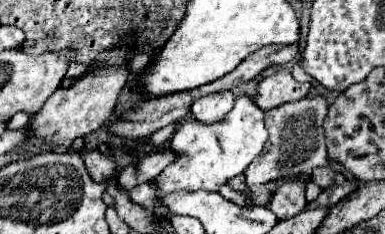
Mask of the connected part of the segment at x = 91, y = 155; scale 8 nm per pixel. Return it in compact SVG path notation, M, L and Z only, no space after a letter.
M85 148L83 152L79 152L79 154L81 154L81 158L83 158L85 166L87 166L89 176L91 176L95 182L103 182L103 180L107 180L107 178L113 176L115 162L113 162L111 158L103 156L103 154L97 152L97 150L87 150L87 148Z

